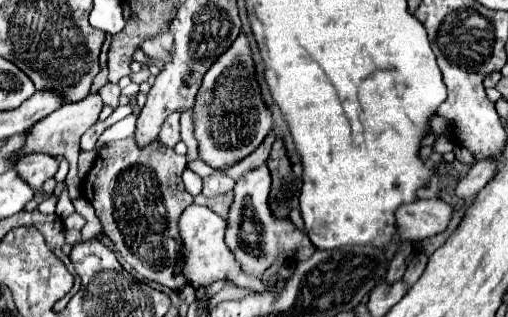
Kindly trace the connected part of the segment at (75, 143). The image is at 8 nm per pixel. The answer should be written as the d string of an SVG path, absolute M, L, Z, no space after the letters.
M97 94L87 96L85 100L79 102L67 102L65 106L61 106L59 110L55 110L53 114L45 116L43 120L39 120L33 128L27 130L25 134L25 144L19 150L17 156L27 156L33 153L45 153L51 156L62 156L69 160L69 171L67 173L65 184L67 192L72 200L82 195L82 188L79 187L81 180L78 177L78 157L79 157L79 138L97 122L99 112L103 108L103 102Z

